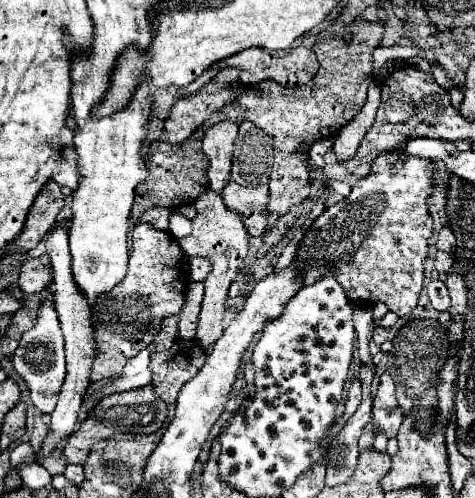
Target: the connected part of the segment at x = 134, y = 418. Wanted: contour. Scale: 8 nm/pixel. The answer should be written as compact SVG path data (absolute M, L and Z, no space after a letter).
M145 386L145 388L137 388L137 390L129 390L129 392L119 392L119 394L109 394L105 398L101 398L93 412L91 412L81 424L79 430L73 432L69 436L67 446L63 448L63 456L67 462L71 464L85 464L87 454L91 450L91 446L97 440L115 436L117 432L131 432L131 434L153 434L155 430L159 430L165 422L167 416L167 404L153 392L153 386Z

